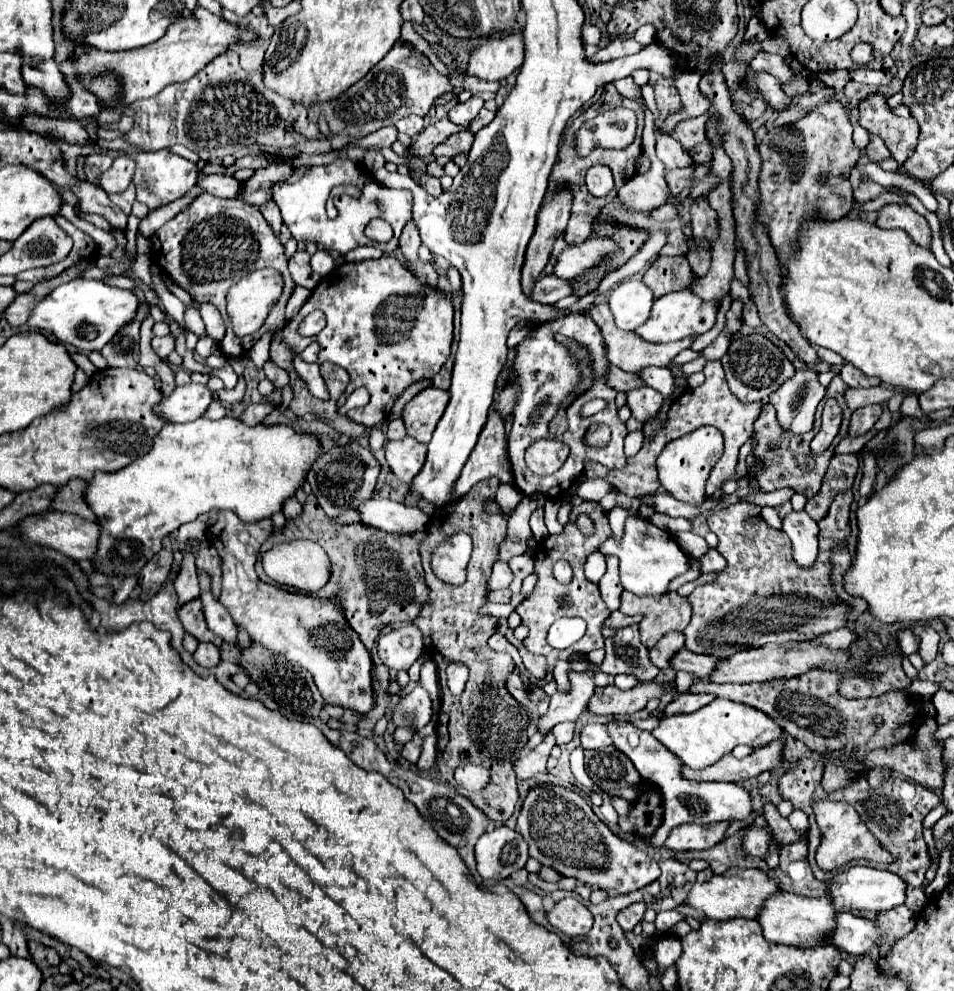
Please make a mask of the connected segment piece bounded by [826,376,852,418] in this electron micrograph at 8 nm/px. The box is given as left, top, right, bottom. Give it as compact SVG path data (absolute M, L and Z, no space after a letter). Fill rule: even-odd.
M836 376L836 378L830 382L830 386L828 386L826 398L836 398L836 400L838 400L838 404L844 408L844 412L846 412L846 418L850 418L850 416L852 416L852 410L848 408L846 400L844 400L844 394L846 394L846 390L848 390L848 386L842 382L842 378L840 378L840 376Z

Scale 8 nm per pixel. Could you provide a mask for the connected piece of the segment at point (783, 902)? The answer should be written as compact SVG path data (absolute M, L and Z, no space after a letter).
M776 892L768 896L768 902L760 908L756 920L762 926L762 934L768 942L790 944L790 946L822 946L822 936L832 928L836 910L828 898L806 898L790 892Z

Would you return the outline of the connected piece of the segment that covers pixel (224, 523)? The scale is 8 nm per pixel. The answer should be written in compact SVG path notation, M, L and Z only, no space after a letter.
M220 512L218 522L210 526L208 534L222 560L220 602L228 608L234 622L246 628L252 640L278 654L284 654L290 662L298 662L302 668L308 668L326 702L366 714L374 708L370 652L348 626L342 610L334 602L316 596L290 594L278 586L264 584L256 576L256 556L270 534L272 520L244 524L234 512Z

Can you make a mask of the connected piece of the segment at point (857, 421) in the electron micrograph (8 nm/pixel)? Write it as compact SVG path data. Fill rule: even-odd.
M872 404L872 406L864 406L864 408L858 408L852 416L852 422L850 422L850 436L860 436L860 434L866 434L868 430L872 430L872 426L876 424L876 420L880 418L882 414L882 408L880 404Z

